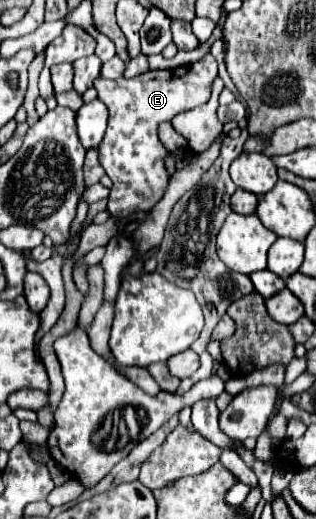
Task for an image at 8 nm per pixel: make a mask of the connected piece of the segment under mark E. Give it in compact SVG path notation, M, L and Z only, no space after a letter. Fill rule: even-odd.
M208 53L188 67L176 67L174 71L146 71L134 79L102 79L94 81L98 89L98 99L106 103L110 111L108 129L100 143L100 163L106 175L112 179L108 195L108 211L112 217L128 217L136 211L148 211L154 201L162 197L168 185L168 171L164 167L164 157L168 151L158 139L158 125L162 121L172 121L178 113L190 111L210 99L212 81L218 77L216 59Z

